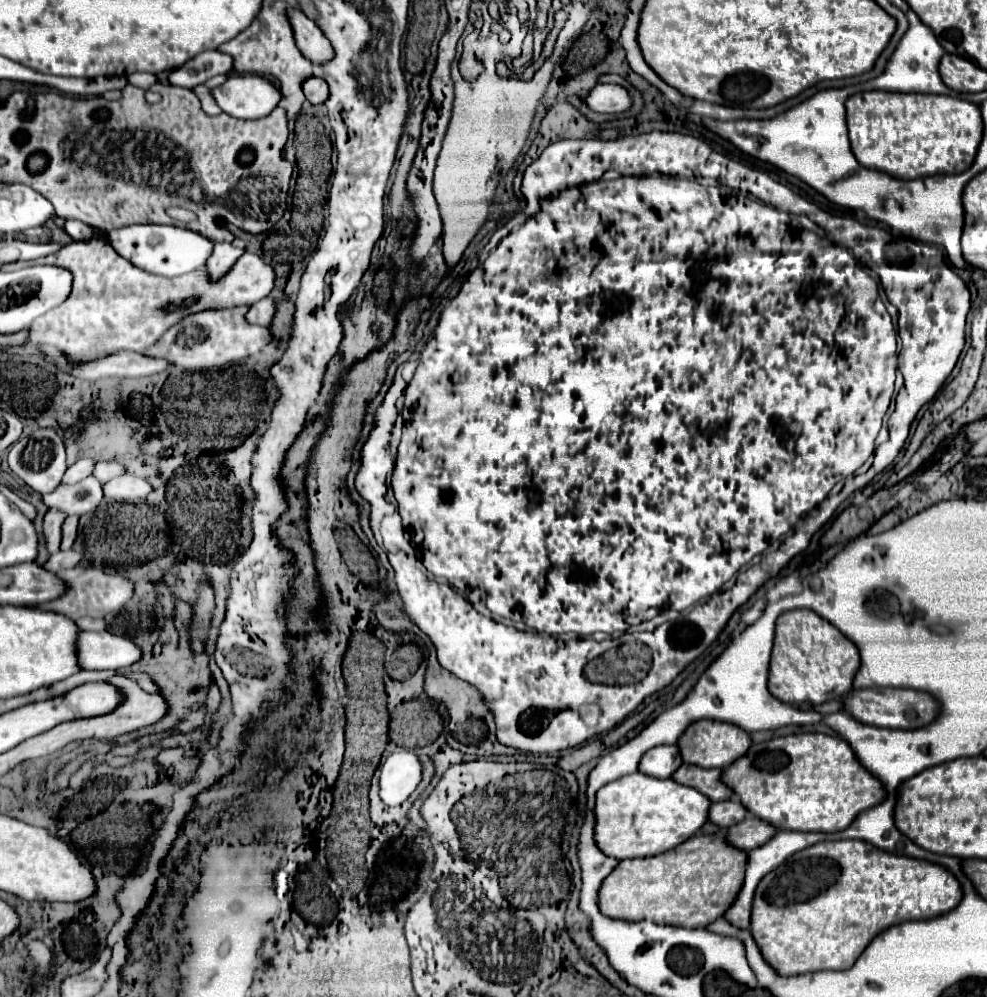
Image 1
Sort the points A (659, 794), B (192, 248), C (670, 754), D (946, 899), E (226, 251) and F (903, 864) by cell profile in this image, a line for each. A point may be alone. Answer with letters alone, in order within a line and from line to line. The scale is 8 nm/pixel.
A
B
C
D F
E

